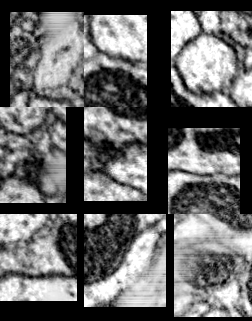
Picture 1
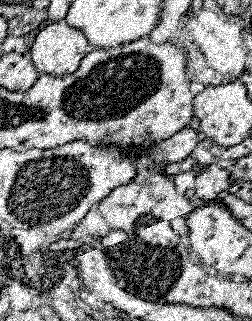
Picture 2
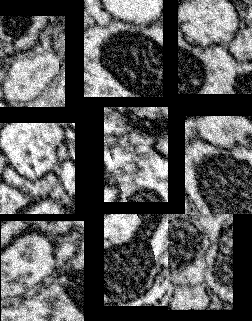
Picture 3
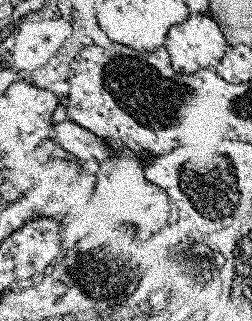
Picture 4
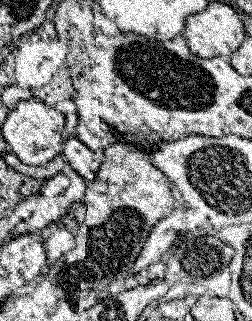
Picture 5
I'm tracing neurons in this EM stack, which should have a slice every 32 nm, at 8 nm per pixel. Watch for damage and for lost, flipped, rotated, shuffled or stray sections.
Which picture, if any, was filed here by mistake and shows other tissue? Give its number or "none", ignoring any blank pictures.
none

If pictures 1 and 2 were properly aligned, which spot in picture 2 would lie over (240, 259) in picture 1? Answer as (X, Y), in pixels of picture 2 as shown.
(34, 254)

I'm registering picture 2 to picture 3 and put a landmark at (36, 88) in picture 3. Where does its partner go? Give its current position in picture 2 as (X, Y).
(214, 54)

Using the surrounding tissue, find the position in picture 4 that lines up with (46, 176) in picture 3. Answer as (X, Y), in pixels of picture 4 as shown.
(38, 146)

